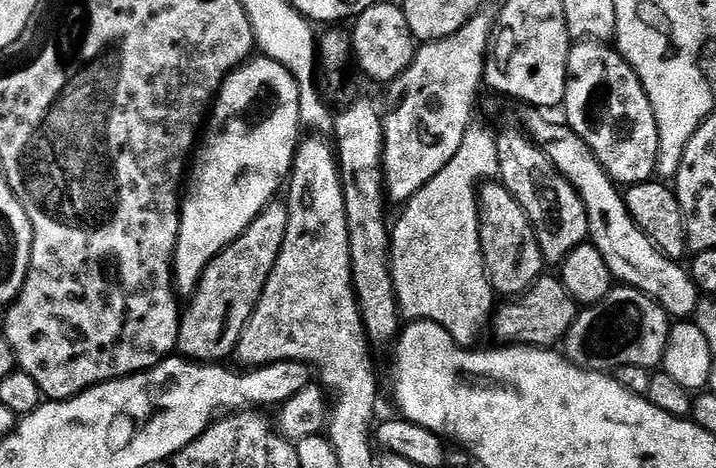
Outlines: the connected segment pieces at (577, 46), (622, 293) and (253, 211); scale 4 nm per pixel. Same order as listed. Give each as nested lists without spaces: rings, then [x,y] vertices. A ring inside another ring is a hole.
[[[578,40],[569,50],[568,81],[562,105],[563,119],[569,128],[590,146],[596,160],[608,171],[608,177],[617,185],[645,184],[657,175],[656,160],[660,156],[660,132],[662,125],[656,120],[656,111],[650,106],[650,98],[642,86],[636,71],[611,43],[598,40]]]
[[[616,286],[602,302],[585,307],[577,315],[562,341],[562,352],[569,362],[591,372],[612,374],[615,368],[656,370],[664,362],[669,327],[670,317],[661,304],[637,288]]]
[[[260,54],[249,59],[248,63],[241,64],[224,79],[203,129],[202,139],[195,149],[180,205],[180,230],[172,270],[176,290],[181,297],[191,297],[208,263],[223,248],[230,247],[258,218],[260,212],[277,199],[276,191],[279,188],[281,191],[292,171],[292,160],[301,139],[299,86],[286,66]]]

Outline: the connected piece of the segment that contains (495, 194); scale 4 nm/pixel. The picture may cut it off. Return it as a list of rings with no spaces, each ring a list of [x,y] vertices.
[[[485,182],[478,189],[480,202],[480,241],[484,255],[484,268],[488,271],[488,280],[493,293],[504,295],[504,298],[523,296],[541,276],[545,275],[546,265],[534,226],[518,206],[514,194],[506,190],[499,182]]]

